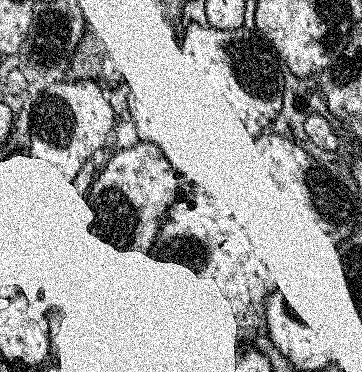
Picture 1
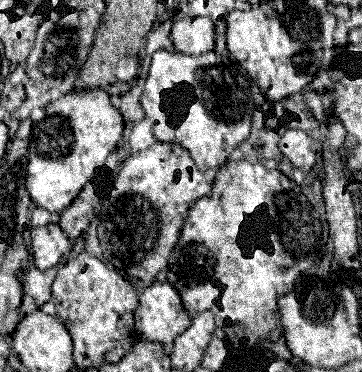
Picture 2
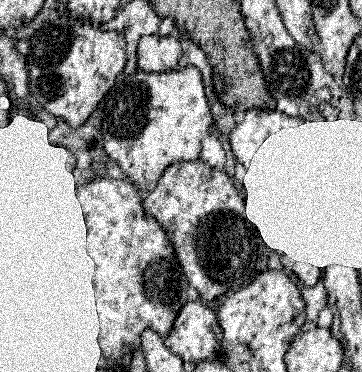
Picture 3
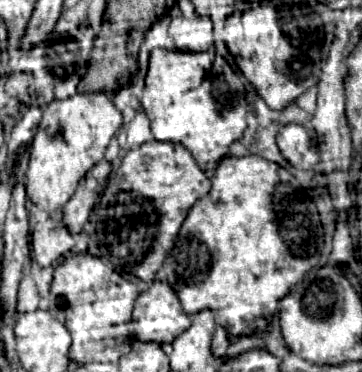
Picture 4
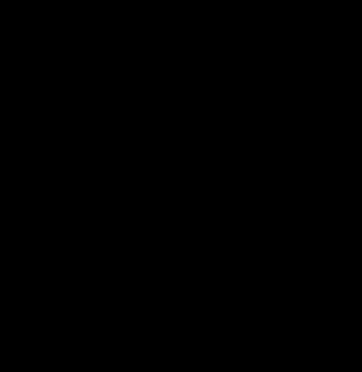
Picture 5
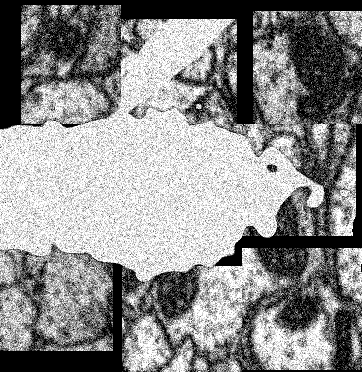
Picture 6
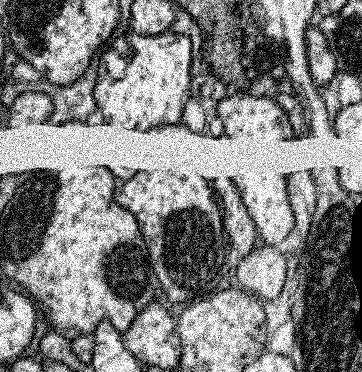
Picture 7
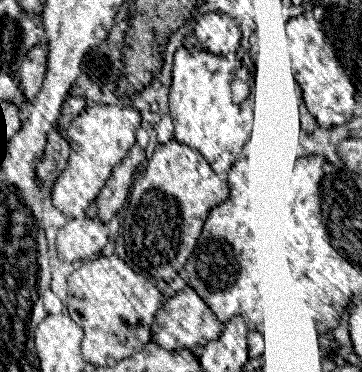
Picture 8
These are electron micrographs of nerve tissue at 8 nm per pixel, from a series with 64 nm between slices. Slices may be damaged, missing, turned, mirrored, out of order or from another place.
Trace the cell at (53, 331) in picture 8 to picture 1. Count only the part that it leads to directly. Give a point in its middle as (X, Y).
(20, 328)

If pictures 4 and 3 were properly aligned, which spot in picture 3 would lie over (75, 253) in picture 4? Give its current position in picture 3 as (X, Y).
(279, 270)

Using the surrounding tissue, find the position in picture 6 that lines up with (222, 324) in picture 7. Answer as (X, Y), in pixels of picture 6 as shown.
(67, 268)

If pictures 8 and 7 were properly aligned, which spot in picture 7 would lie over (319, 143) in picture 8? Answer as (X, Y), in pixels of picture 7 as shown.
(71, 106)

